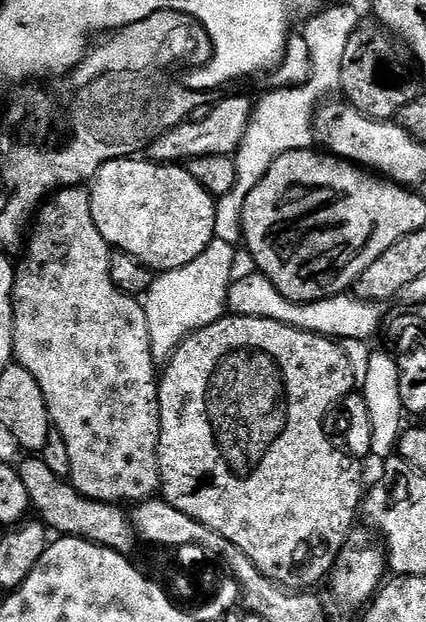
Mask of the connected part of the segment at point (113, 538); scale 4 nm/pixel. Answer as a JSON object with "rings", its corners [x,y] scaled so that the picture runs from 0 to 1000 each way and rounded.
{"rings":[[[66,735],[61,738],[66,740],[45,743],[38,756],[45,768],[52,770],[54,783],[61,785],[68,814],[115,852],[127,857],[131,854],[129,859],[143,862],[221,871],[225,876],[272,884],[298,895],[310,892],[317,876],[324,876],[324,865],[303,826],[296,822],[291,825],[279,810],[211,804],[181,793],[162,775],[127,764],[101,736]]]}

